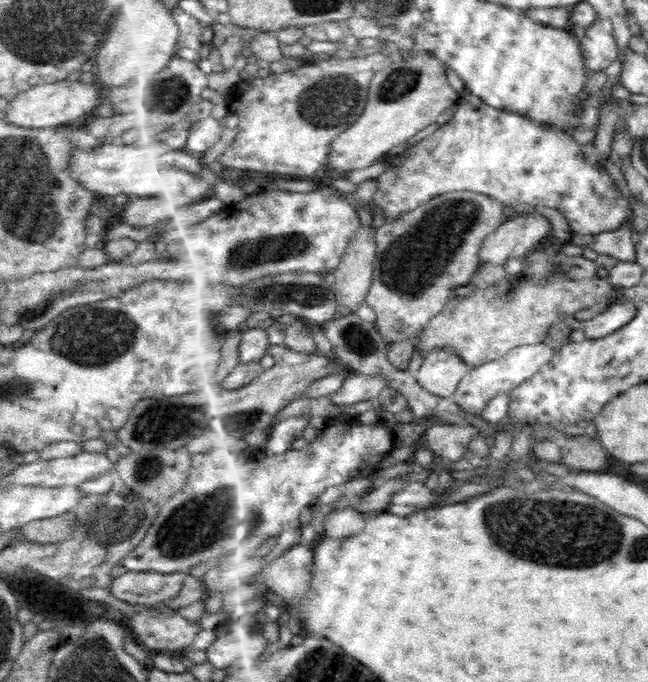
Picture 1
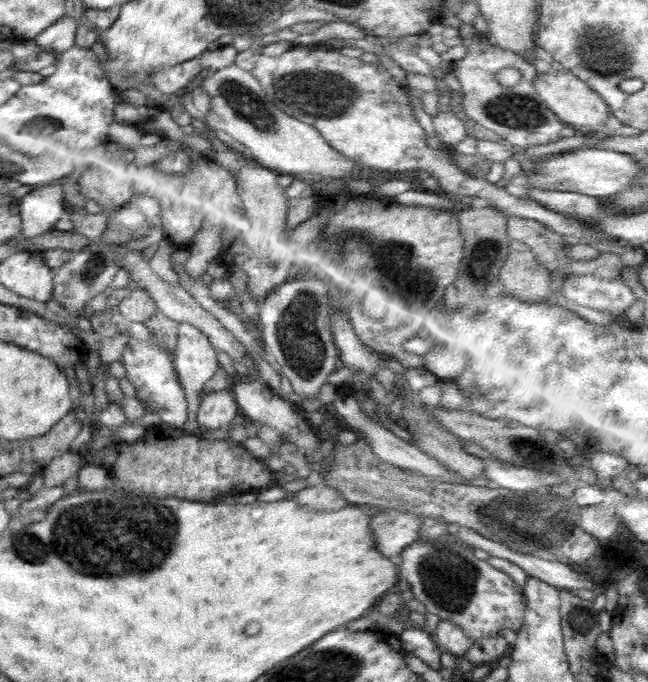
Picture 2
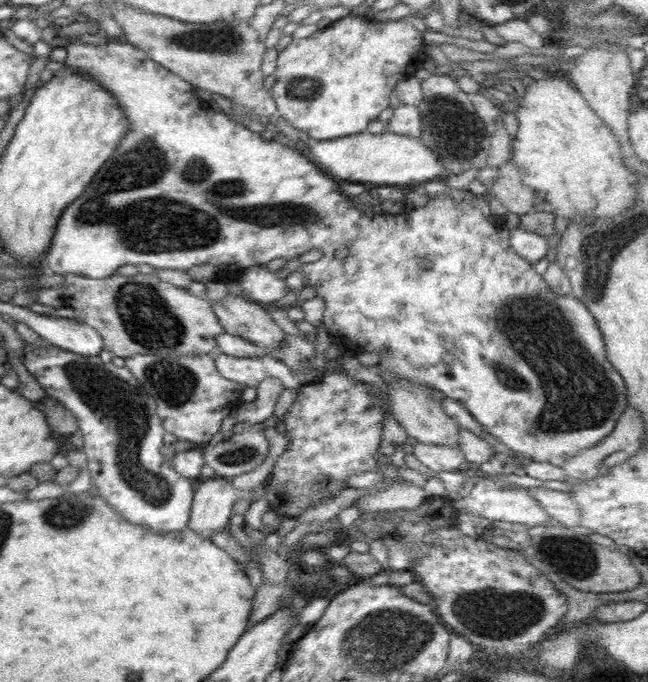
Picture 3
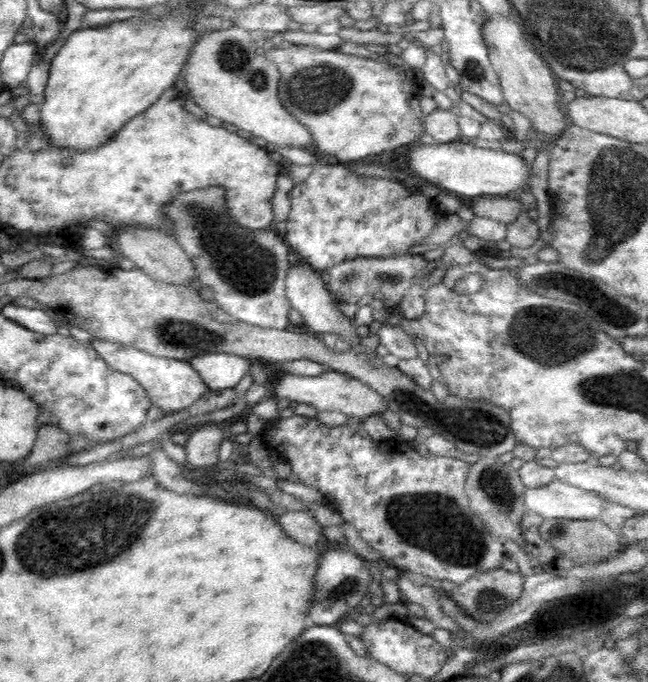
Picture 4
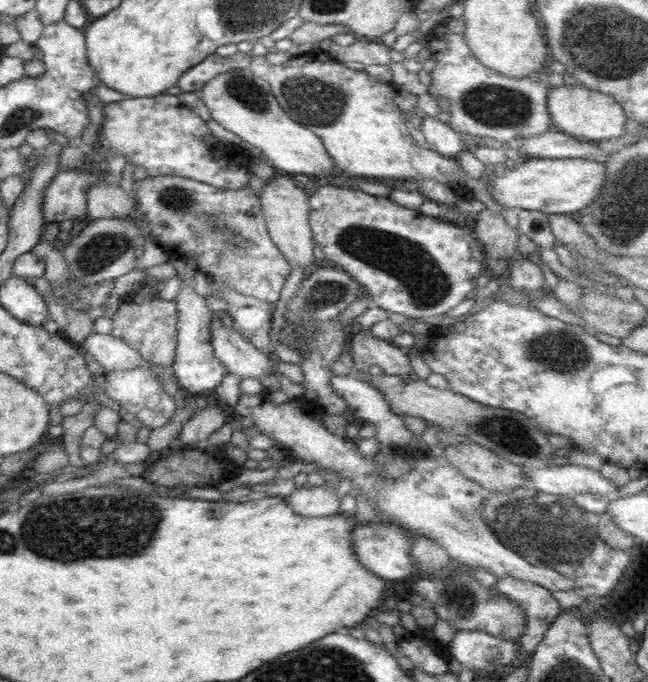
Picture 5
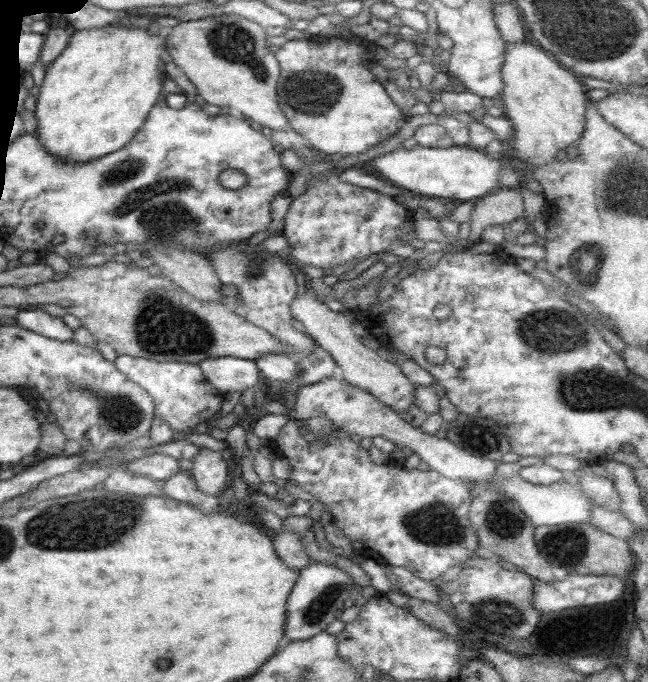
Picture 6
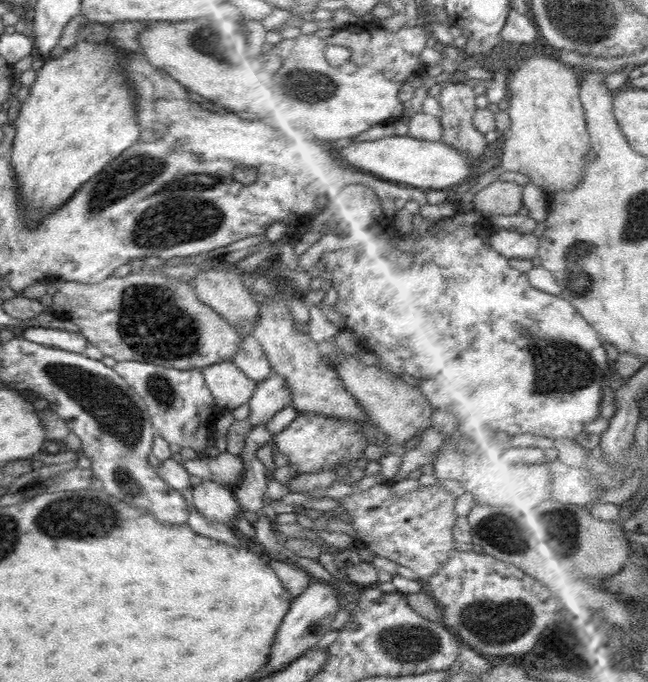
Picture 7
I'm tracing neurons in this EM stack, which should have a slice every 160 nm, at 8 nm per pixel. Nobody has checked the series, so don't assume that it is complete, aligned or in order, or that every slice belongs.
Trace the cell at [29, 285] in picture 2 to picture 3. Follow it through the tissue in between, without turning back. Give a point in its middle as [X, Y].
[65, 334]

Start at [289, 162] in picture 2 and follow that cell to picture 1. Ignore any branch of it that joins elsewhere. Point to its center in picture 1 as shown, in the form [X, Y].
[406, 98]

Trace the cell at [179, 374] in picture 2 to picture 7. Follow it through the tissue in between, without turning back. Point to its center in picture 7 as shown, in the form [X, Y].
[228, 390]

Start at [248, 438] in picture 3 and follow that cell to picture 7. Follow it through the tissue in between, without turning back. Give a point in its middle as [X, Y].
[225, 471]

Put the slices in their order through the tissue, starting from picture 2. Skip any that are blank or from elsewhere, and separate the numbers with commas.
2, 5, 1, 4, 6, 7, 3

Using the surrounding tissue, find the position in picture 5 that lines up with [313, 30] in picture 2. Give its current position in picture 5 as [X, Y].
[314, 42]

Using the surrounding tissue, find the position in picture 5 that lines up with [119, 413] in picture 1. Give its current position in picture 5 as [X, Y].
[537, 426]

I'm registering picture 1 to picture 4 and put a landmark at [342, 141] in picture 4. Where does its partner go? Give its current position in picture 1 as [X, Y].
[310, 154]

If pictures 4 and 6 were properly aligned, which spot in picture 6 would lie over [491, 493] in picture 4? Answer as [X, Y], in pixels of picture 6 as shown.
[494, 497]

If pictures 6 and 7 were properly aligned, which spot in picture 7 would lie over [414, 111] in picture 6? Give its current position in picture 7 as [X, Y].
[420, 103]

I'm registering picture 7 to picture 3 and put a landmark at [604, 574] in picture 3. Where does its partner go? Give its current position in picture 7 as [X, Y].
[584, 561]

